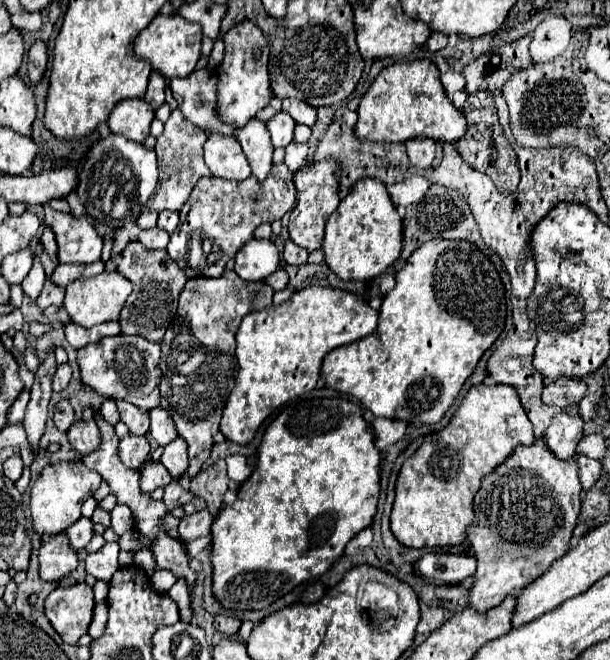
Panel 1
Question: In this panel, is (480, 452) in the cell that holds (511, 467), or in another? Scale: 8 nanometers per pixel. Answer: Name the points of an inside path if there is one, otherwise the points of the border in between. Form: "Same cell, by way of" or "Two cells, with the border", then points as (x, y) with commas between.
Two cells, with the border (476, 494), (482, 480), (489, 473), (492, 473), (500, 462), (505, 461), (516, 449), (516, 446), (522, 444), (532, 445), (536, 441)

